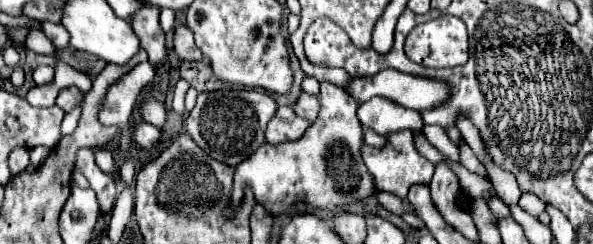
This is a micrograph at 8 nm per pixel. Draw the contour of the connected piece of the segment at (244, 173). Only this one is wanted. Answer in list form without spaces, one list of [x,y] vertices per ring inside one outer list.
[[[324,82],[320,86],[320,114],[316,122],[306,130],[306,134],[298,140],[292,142],[282,142],[282,144],[264,144],[260,146],[250,158],[240,162],[234,168],[234,182],[232,182],[232,194],[228,198],[228,204],[224,208],[224,216],[232,218],[236,208],[240,208],[242,198],[244,198],[244,184],[248,182],[256,194],[256,202],[264,206],[270,214],[284,214],[292,204],[304,202],[312,208],[346,208],[352,202],[362,202],[370,196],[376,194],[376,186],[372,182],[372,174],[368,174],[368,168],[364,166],[360,158],[360,146],[364,144],[362,138],[362,124],[356,116],[358,104],[352,96],[348,96],[342,88]]]

